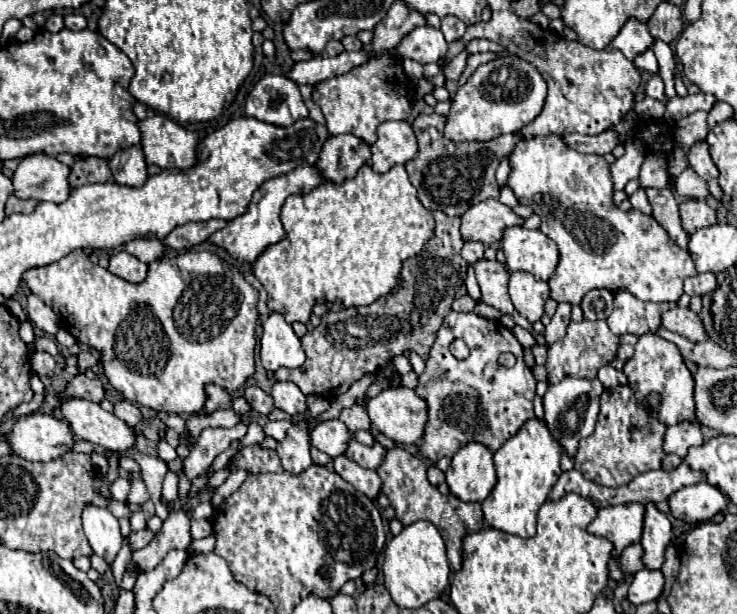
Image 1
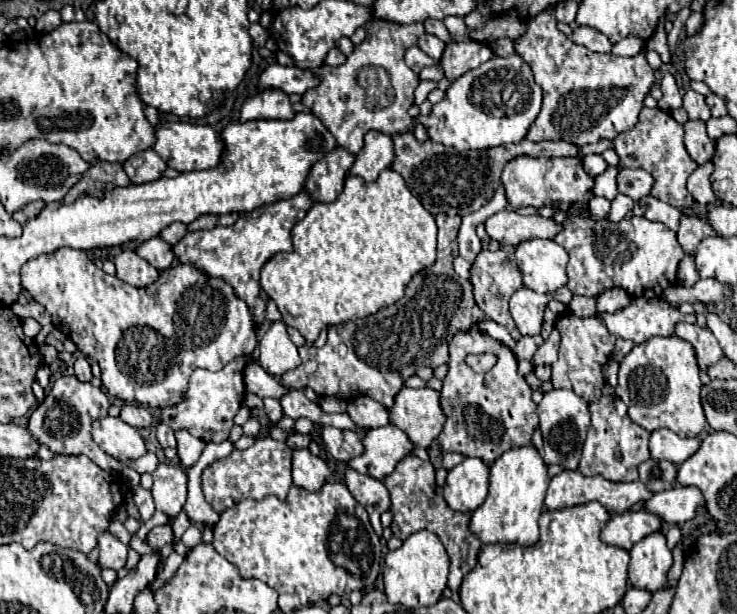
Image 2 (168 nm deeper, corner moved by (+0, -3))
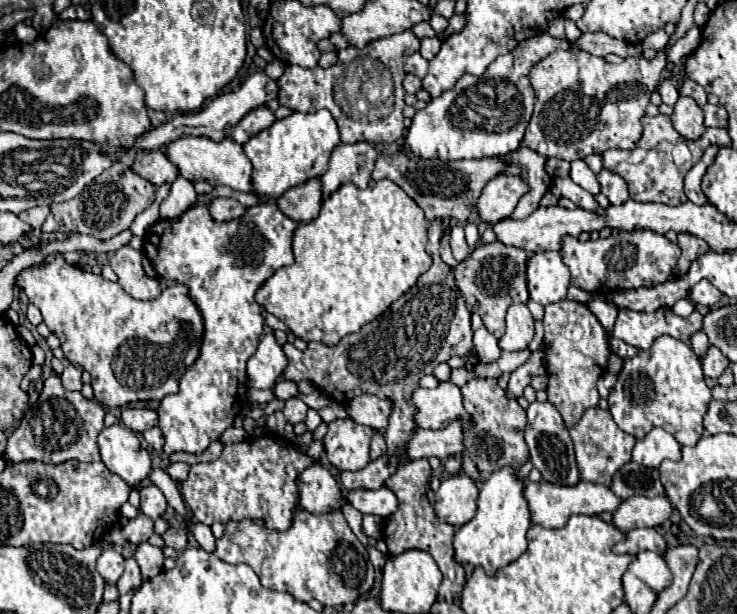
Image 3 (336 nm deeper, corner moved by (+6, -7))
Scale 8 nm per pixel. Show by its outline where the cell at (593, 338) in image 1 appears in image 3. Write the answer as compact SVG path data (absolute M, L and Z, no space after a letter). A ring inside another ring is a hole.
M557 301L545 307L545 355L547 355L547 375L549 375L549 403L553 403L567 427L573 427L577 419L599 401L597 381L607 367L609 335L597 317L587 309L587 305L577 301Z

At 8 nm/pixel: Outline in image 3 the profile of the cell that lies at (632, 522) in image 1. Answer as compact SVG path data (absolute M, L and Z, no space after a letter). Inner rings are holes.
M631 529L625 533L625 539L619 541L613 551L615 553L629 553L629 555L637 555L639 551L657 551L657 553L665 553L667 543L665 537L657 531L657 529Z

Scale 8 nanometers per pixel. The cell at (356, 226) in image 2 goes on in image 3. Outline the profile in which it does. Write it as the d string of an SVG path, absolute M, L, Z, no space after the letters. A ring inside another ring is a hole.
M381 179L381 181L371 181L371 185L367 189L359 189L353 183L345 183L341 185L335 193L331 193L321 207L321 213L317 219L309 221L309 223L299 223L299 227L293 233L293 255L295 255L295 263L289 267L281 267L277 269L255 293L255 301L267 311L273 313L277 319L281 319L293 333L295 337L303 339L303 341L321 341L321 343L329 343L335 345L339 343L345 335L359 331L365 323L377 319L393 301L397 301L403 293L407 293L419 279L419 275L423 275L429 267L431 267L431 257L425 253L425 245L427 245L427 221L423 211L419 209L419 205L405 193L401 191L401 187L397 187L393 181L389 179Z

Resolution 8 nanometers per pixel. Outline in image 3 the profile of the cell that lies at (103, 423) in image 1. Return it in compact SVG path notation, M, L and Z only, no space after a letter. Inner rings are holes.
M121 423L105 427L97 437L97 445L107 469L125 479L131 487L151 471L149 453L141 447L137 435Z

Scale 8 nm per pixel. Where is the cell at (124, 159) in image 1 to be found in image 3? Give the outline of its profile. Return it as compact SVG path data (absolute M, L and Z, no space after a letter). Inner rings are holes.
M149 149L137 151L131 169L157 187L165 181L177 179L177 171L173 171L173 163L165 159L163 151L149 151Z

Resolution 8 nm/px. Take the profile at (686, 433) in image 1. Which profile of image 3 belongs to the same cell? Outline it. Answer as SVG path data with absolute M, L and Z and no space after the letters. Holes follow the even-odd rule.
M661 427L653 429L643 439L639 439L633 449L633 461L641 463L645 467L657 469L665 459L679 461L681 445L677 443L677 439L671 433L667 433Z

